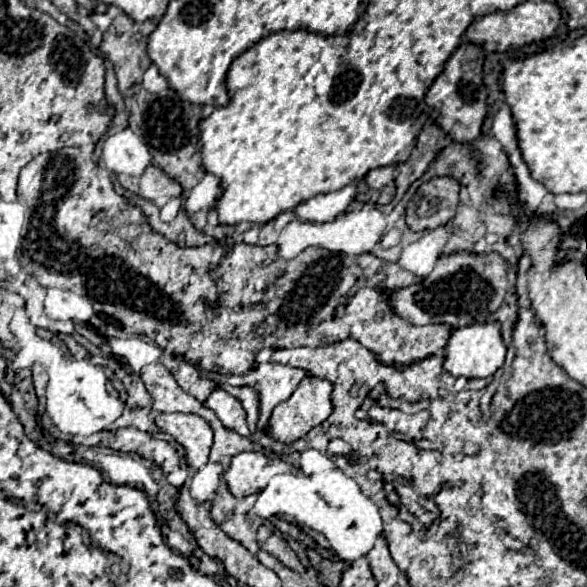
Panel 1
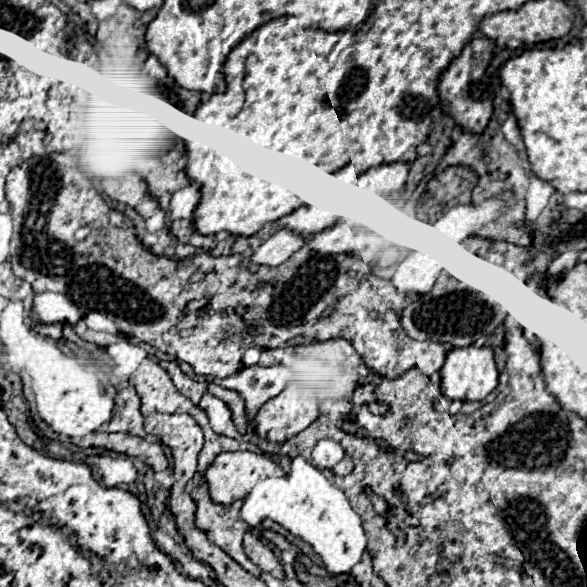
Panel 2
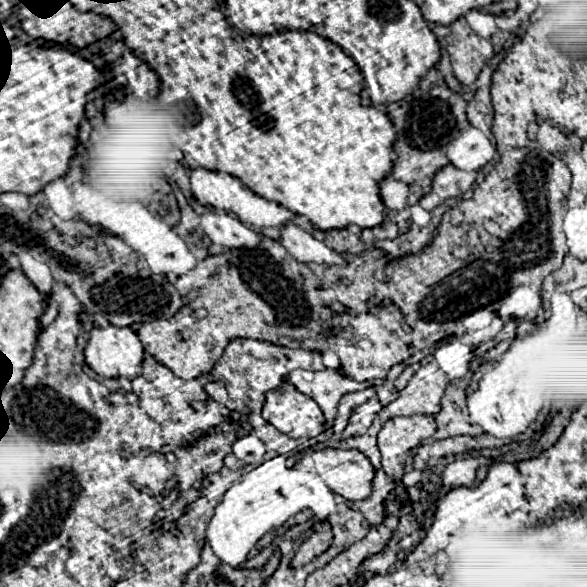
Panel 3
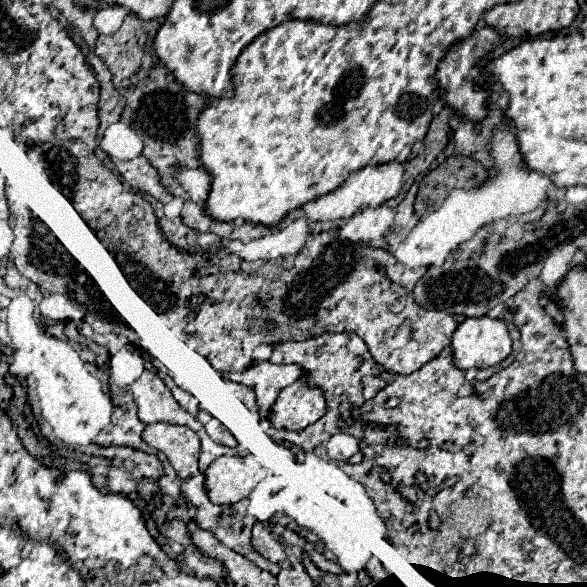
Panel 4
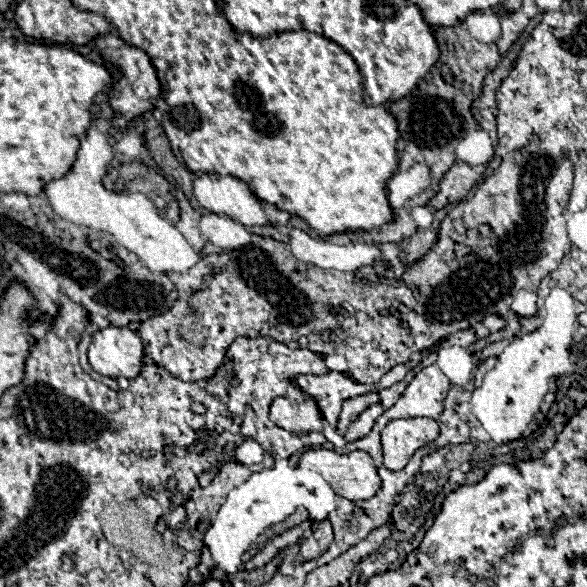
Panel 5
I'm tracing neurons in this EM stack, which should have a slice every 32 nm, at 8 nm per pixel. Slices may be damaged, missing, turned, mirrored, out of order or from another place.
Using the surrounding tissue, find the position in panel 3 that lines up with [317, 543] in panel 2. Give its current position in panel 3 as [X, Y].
[256, 533]

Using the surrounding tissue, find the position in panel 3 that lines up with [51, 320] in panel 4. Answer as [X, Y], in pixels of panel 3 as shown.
[531, 316]

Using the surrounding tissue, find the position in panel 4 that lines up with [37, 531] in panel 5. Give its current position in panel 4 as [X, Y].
[556, 524]

